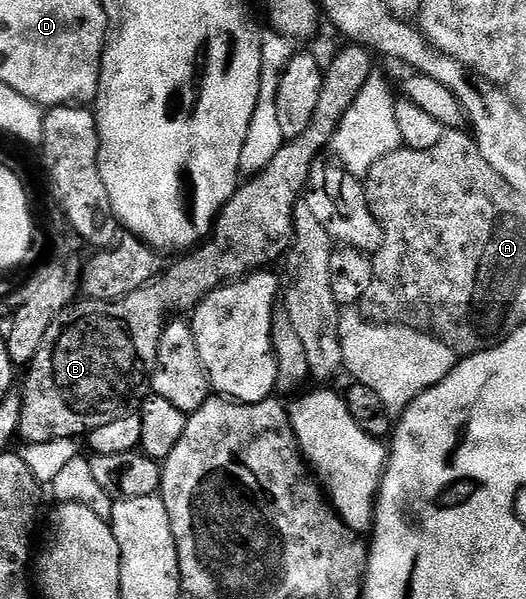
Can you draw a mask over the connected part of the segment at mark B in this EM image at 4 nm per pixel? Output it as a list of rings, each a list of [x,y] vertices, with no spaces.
[[[346,46],[331,60],[331,65],[326,65],[323,73],[323,81],[321,82],[321,94],[317,97],[317,110],[313,110],[313,122],[309,122],[309,126],[299,136],[290,137],[283,145],[281,150],[277,150],[277,154],[273,154],[273,162],[269,162],[269,166],[265,166],[254,176],[244,179],[239,187],[235,189],[234,194],[227,200],[227,205],[219,211],[219,215],[213,225],[213,231],[210,233],[209,239],[202,246],[196,247],[194,250],[188,251],[175,265],[168,267],[157,279],[145,285],[141,290],[133,290],[133,294],[129,294],[120,300],[88,300],[80,299],[78,302],[71,304],[60,316],[53,322],[53,326],[49,326],[49,330],[45,330],[45,339],[41,342],[41,350],[37,350],[35,357],[31,359],[29,367],[26,369],[27,377],[23,380],[23,389],[21,395],[23,397],[23,409],[21,410],[21,422],[19,423],[18,439],[24,445],[29,444],[44,444],[45,442],[53,442],[57,438],[69,438],[75,440],[79,436],[86,437],[93,430],[97,430],[97,426],[106,426],[109,422],[117,422],[117,418],[125,418],[128,414],[134,413],[137,406],[142,405],[143,401],[149,395],[151,387],[151,373],[155,371],[155,359],[157,358],[157,350],[161,342],[161,334],[164,328],[169,323],[169,315],[167,312],[175,312],[171,314],[187,314],[198,306],[198,304],[207,297],[211,292],[223,287],[224,284],[232,283],[236,280],[243,279],[244,276],[258,272],[271,266],[274,260],[282,261],[291,249],[291,244],[294,242],[294,212],[295,204],[301,200],[299,191],[308,187],[311,178],[311,167],[315,160],[320,159],[324,155],[325,149],[330,145],[333,134],[339,128],[341,118],[345,118],[345,110],[349,110],[349,106],[353,104],[357,94],[365,86],[365,82],[373,75],[371,68],[372,53],[363,46]]]

